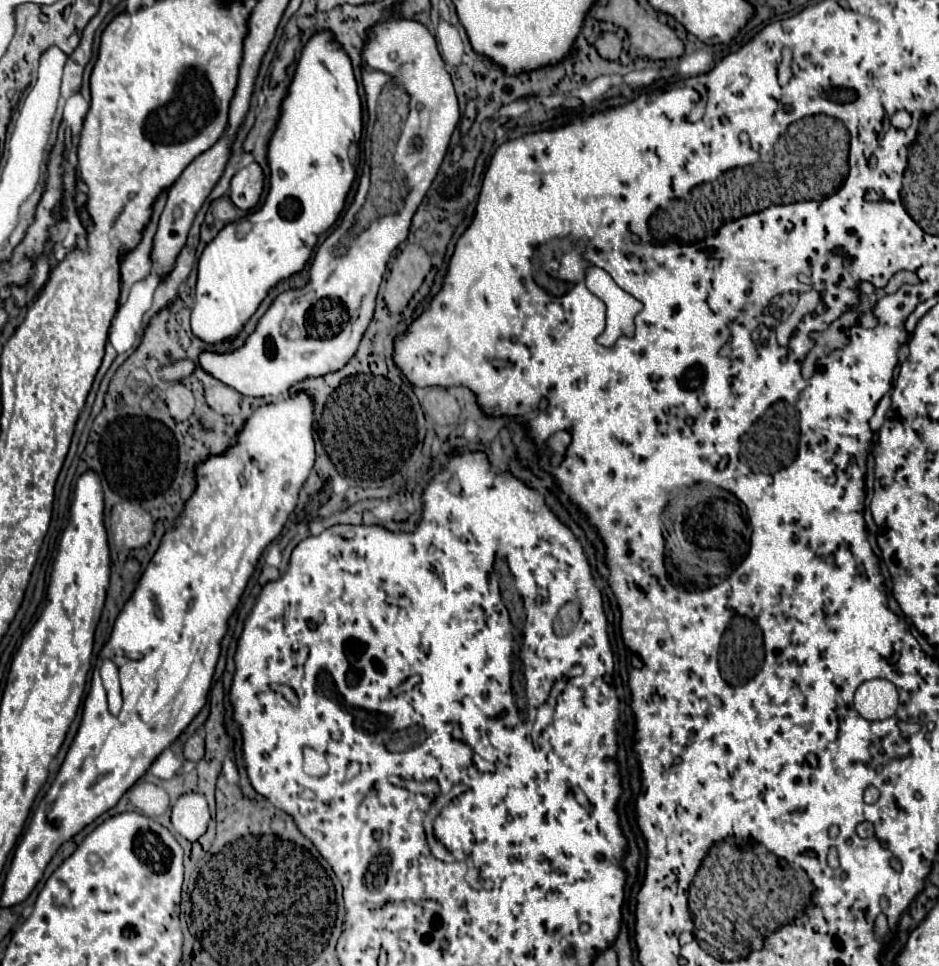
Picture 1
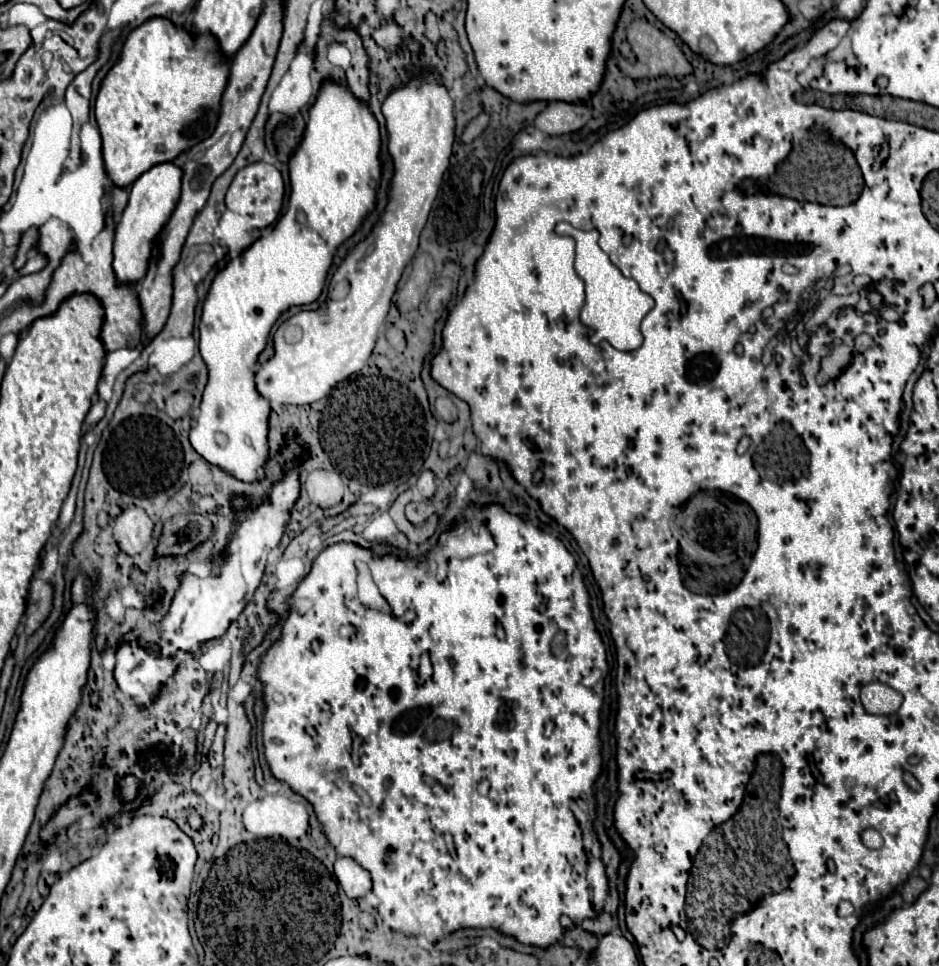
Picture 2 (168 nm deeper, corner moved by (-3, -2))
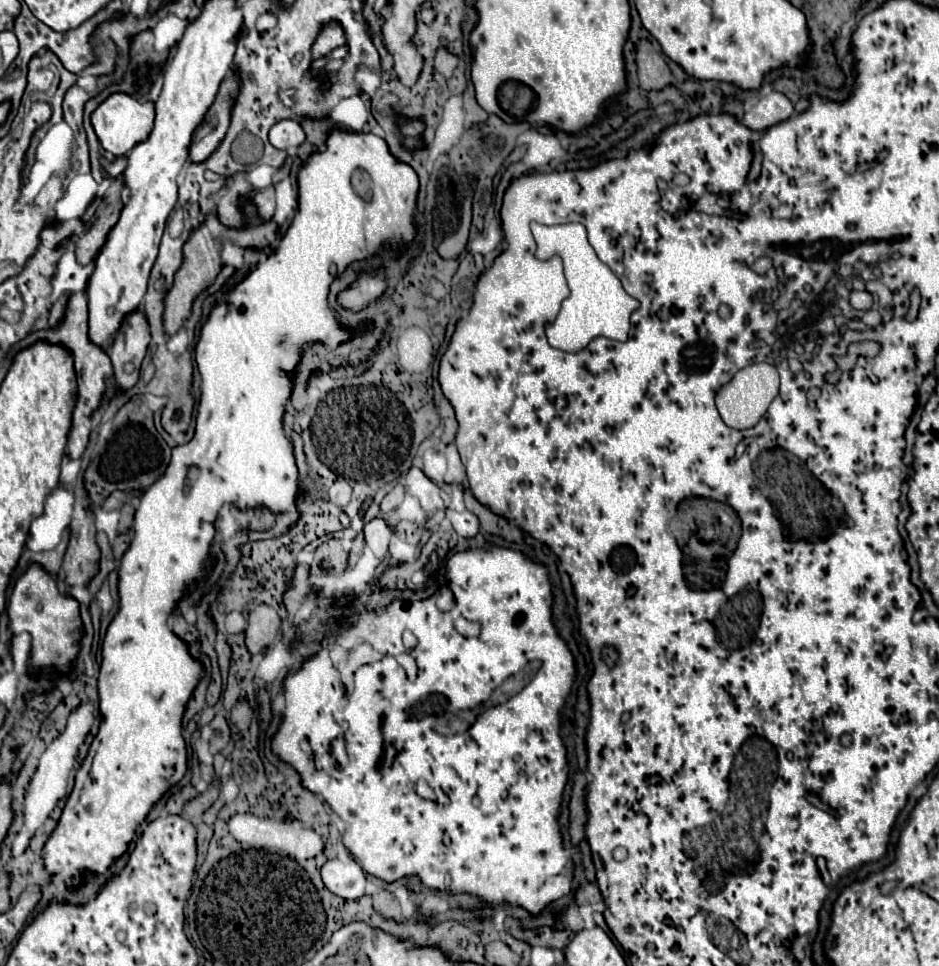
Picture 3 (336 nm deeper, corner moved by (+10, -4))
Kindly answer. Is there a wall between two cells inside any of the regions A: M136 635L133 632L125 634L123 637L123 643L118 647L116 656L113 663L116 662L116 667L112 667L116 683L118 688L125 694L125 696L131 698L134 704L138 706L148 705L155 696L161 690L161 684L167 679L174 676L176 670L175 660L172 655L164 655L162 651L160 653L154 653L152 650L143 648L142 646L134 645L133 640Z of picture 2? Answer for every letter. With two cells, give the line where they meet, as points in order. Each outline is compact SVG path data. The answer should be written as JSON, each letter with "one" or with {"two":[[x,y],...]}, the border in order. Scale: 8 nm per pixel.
{"A":"one"}

